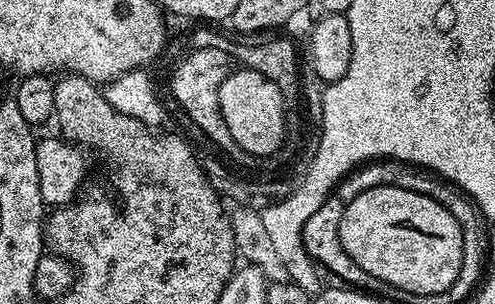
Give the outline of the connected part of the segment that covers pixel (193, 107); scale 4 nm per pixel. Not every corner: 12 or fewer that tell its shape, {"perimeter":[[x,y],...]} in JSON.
{"perimeter":[[194,48],[170,88],[186,116],[230,156],[243,155],[220,114],[232,71],[222,48]]}

